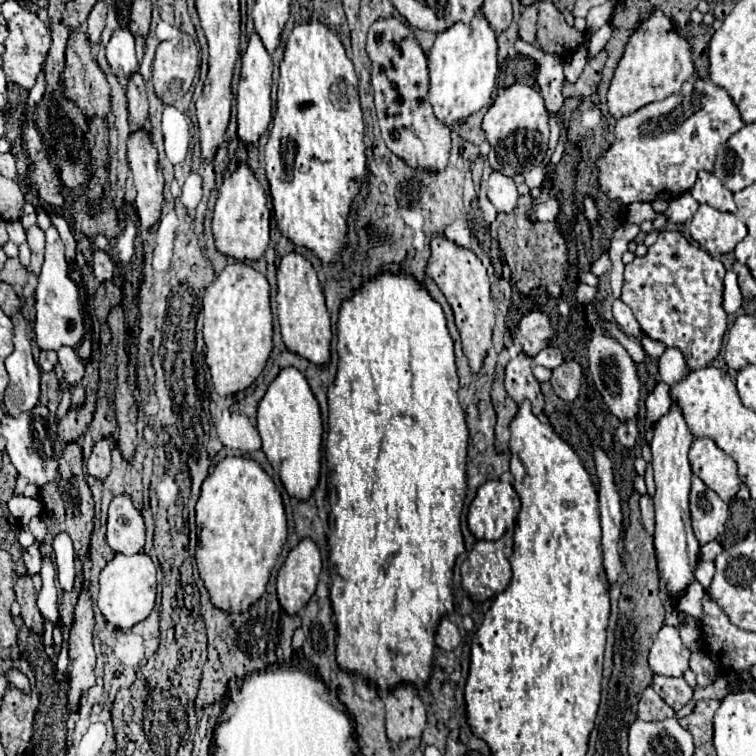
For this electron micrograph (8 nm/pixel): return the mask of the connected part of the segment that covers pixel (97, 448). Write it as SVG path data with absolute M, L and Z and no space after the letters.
M99 440L95 446L93 446L93 452L91 456L85 460L87 464L87 470L91 476L95 478L105 478L109 472L111 472L111 448L109 448L109 440Z

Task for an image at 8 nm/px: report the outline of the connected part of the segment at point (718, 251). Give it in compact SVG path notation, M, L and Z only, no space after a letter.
M707 204L699 206L687 228L691 238L713 258L731 252L747 235L747 227L737 214L719 212Z

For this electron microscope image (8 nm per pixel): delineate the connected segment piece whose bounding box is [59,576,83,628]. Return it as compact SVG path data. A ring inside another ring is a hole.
M77 576L75 580L75 586L71 592L63 592L59 590L59 616L63 620L63 624L67 628L71 628L71 622L73 622L73 608L77 604L77 596L81 592L81 586L83 586L83 576Z

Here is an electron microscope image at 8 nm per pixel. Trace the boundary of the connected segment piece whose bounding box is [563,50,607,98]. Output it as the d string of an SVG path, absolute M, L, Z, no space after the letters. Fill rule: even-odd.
M601 50L595 58L589 58L587 64L585 64L583 74L579 76L579 80L573 82L573 84L571 82L565 82L563 96L565 98L571 98L571 96L577 96L577 98L593 96L595 90L597 90L597 84L601 80L601 70L603 70L605 58L607 58L607 52L605 50Z

